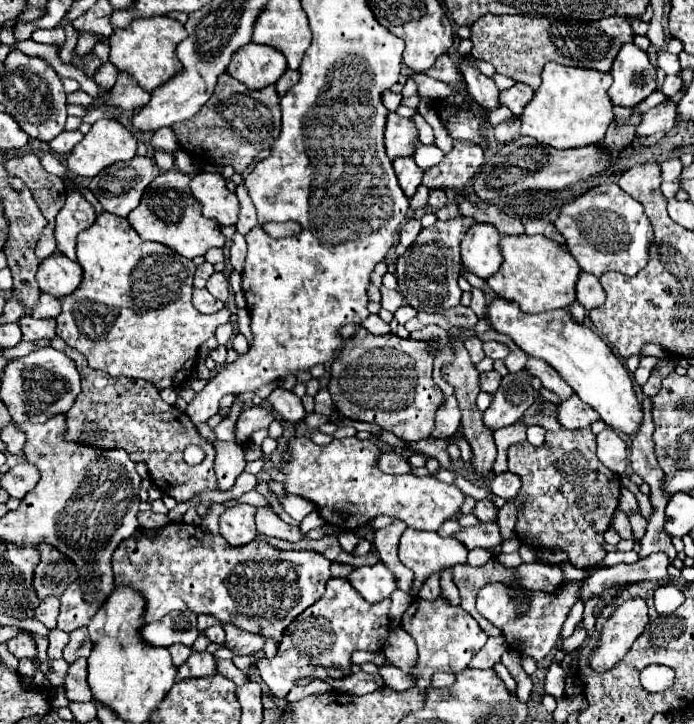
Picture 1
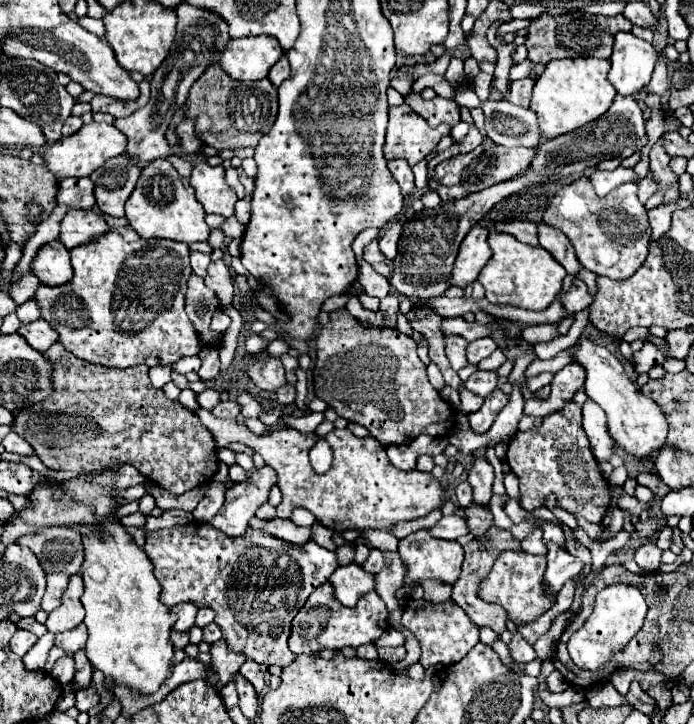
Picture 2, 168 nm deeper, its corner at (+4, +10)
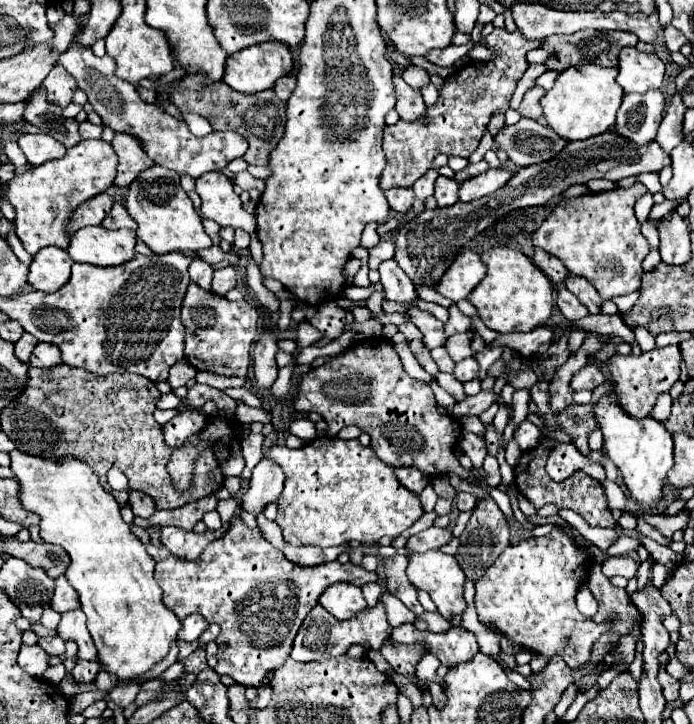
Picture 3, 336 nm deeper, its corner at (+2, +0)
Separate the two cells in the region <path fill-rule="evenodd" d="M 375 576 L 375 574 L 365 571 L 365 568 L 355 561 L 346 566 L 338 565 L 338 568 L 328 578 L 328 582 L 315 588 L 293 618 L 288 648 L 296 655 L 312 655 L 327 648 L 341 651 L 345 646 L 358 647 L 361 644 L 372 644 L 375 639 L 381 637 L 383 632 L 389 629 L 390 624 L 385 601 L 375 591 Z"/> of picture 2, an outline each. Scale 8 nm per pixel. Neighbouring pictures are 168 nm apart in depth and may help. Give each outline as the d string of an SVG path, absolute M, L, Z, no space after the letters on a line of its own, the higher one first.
M361 564L341 566L333 571L328 581L334 588L334 595L342 606L354 607L366 593L375 591L375 574L365 571Z
M328 581L315 588L293 618L288 648L296 655L312 655L327 648L341 651L345 646L372 644L389 627L387 607L378 592L366 593L356 606L346 607L339 603L333 585Z

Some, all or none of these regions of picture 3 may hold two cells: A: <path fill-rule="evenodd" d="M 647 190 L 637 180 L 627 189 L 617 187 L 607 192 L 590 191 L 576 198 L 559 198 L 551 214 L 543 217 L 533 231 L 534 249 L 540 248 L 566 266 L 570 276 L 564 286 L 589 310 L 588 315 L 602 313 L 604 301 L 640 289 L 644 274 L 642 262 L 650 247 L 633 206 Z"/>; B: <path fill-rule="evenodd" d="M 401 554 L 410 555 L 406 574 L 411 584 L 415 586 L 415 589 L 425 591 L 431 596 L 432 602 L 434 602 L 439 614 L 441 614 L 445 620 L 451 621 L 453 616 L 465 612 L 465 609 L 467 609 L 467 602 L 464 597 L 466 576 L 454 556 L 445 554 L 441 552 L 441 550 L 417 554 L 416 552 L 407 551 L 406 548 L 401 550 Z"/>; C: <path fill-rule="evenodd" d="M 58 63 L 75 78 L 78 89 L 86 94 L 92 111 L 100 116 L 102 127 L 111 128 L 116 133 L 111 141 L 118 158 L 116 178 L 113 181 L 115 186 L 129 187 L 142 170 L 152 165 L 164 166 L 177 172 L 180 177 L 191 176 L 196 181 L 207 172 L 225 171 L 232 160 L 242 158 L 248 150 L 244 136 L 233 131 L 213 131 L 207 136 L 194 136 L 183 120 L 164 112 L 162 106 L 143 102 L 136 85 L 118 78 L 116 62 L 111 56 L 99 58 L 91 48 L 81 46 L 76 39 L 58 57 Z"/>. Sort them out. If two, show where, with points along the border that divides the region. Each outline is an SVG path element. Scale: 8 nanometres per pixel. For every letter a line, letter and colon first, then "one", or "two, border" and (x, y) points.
A: two, border (570, 274), (584, 277), (604, 300)
B: one
C: two, border (115, 132), (124, 132), (136, 137), (142, 149), (154, 164)

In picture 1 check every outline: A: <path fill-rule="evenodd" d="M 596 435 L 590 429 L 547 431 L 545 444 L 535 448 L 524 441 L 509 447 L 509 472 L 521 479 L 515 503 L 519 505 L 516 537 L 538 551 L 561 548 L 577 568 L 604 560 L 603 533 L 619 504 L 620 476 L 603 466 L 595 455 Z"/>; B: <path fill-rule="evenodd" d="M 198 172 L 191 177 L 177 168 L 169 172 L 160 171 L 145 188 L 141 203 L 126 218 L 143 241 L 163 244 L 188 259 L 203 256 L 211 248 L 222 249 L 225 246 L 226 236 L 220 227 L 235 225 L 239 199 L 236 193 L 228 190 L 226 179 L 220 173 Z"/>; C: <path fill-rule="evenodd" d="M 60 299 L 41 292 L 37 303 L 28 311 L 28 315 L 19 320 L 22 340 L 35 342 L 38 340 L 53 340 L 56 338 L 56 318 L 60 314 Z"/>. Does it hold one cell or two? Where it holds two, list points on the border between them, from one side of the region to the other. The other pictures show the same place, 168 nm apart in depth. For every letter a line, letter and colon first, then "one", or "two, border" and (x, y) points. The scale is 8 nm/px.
A: one
B: two, border (192, 177), (189, 189), (200, 204), (200, 213), (221, 225)
C: two, border (28, 315), (37, 319), (49, 317), (55, 319)

